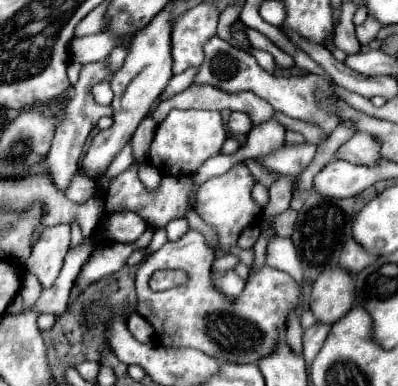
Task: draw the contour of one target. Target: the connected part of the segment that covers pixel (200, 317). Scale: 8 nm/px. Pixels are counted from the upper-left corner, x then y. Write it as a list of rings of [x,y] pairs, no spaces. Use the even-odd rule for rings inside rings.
[[[194,229],[178,241],[168,241],[152,253],[136,273],[136,311],[154,327],[156,339],[164,347],[192,347],[222,363],[258,363],[270,355],[282,339],[290,311],[300,305],[300,285],[288,273],[262,265],[252,271],[244,291],[232,301],[212,287],[212,259],[214,253]],[[158,269],[182,269],[188,281],[168,291],[152,291],[148,281]]]

